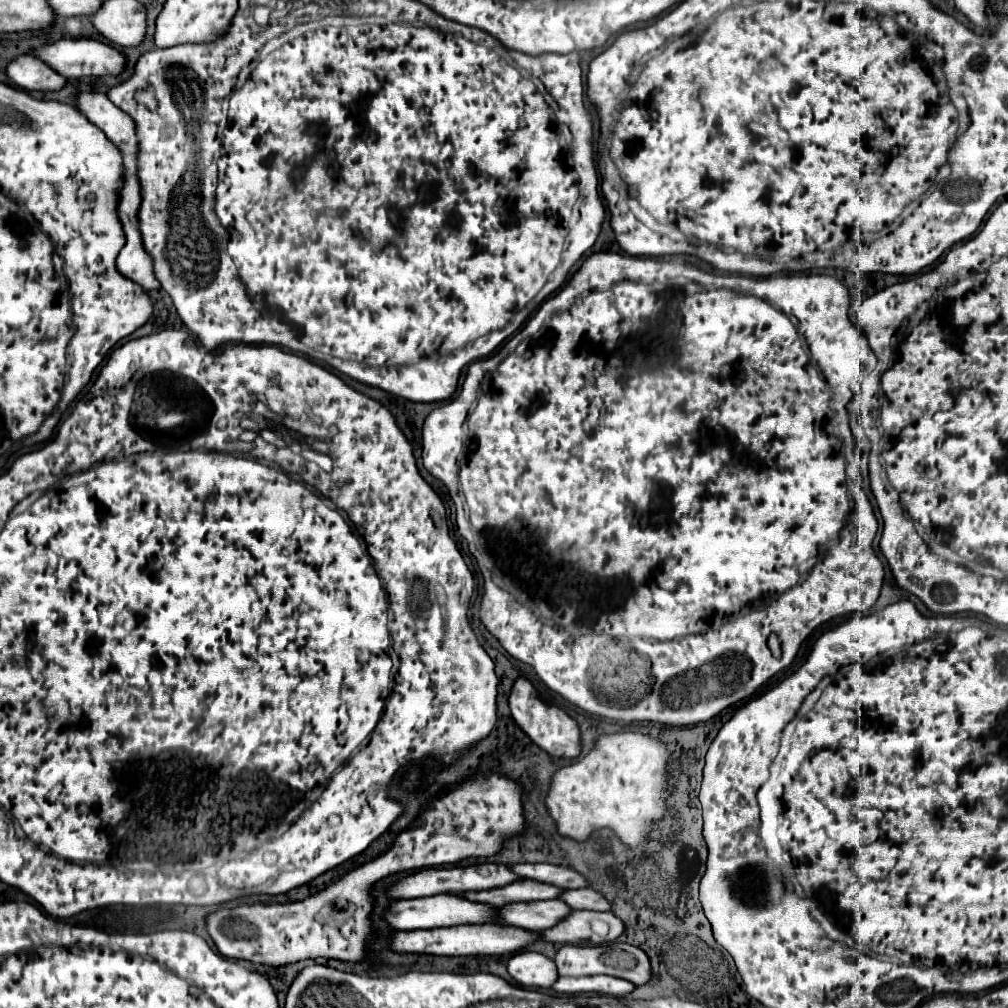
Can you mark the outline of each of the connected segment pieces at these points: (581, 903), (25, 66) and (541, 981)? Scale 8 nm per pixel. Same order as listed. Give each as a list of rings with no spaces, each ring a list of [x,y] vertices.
[[[583,887],[583,889],[565,889],[559,899],[567,903],[571,909],[591,909],[591,911],[609,911],[609,901],[603,899],[601,893]]]
[[[19,55],[9,61],[5,73],[23,91],[59,91],[65,85],[65,77],[31,55]]]
[[[533,951],[515,953],[507,961],[507,971],[523,987],[549,989],[557,979],[555,963],[549,957],[541,953],[533,953]]]

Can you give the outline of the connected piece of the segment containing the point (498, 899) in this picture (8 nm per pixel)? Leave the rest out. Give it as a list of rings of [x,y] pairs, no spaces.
[[[519,879],[515,883],[497,887],[497,889],[487,889],[481,893],[451,893],[451,895],[459,895],[465,897],[473,903],[489,903],[489,905],[507,905],[507,903],[515,903],[515,901],[535,901],[535,899],[555,899],[563,889],[555,887],[555,885],[547,885],[547,883],[539,883],[539,881],[525,881]]]

